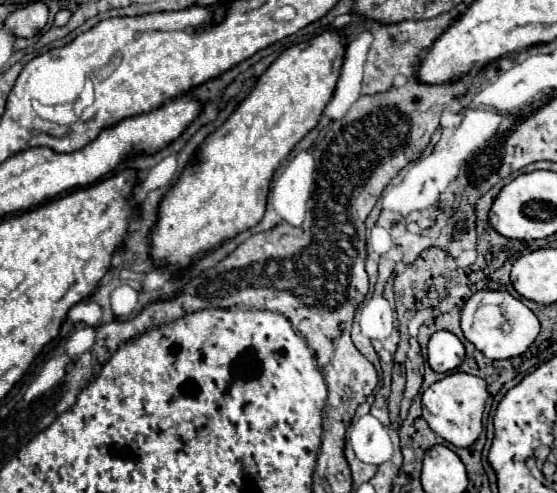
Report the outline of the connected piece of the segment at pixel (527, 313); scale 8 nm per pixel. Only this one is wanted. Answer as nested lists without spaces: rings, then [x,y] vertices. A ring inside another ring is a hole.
[[[477,291],[461,309],[461,329],[467,341],[489,359],[509,359],[525,353],[539,335],[539,319],[509,291]]]

